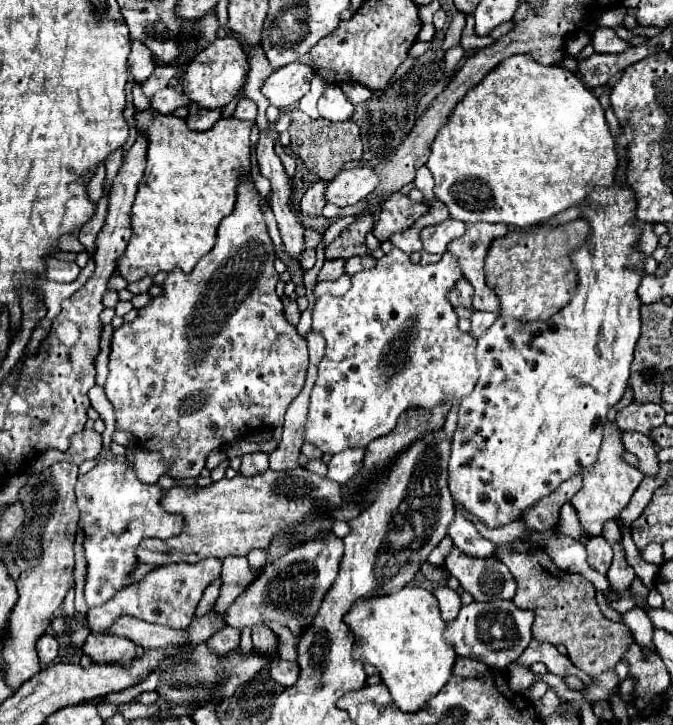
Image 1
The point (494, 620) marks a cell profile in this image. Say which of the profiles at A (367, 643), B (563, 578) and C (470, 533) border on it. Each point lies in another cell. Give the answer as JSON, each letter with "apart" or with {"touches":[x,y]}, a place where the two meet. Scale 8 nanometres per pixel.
{"A":{"touches":[448,642]},"B":{"touches":[530,610]},"C":"apart"}

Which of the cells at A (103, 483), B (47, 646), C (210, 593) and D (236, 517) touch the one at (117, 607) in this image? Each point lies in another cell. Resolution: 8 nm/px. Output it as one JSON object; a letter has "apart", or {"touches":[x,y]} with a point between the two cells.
{"A":{"touches":[110,597]},"B":"apart","C":{"touches":[203,593]},"D":{"touches":[189,562]}}

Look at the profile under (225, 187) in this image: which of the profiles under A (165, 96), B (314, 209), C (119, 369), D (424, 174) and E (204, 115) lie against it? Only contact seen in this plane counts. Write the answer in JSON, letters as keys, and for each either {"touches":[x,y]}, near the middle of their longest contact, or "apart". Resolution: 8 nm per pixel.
{"A":{"touches":[159,112]},"B":"apart","C":{"touches":[216,232]},"D":"apart","E":{"touches":[203,130]}}

